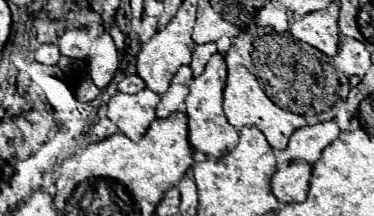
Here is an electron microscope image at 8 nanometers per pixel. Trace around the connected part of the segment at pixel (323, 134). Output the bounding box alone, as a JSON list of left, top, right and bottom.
[276,119,340,167]

